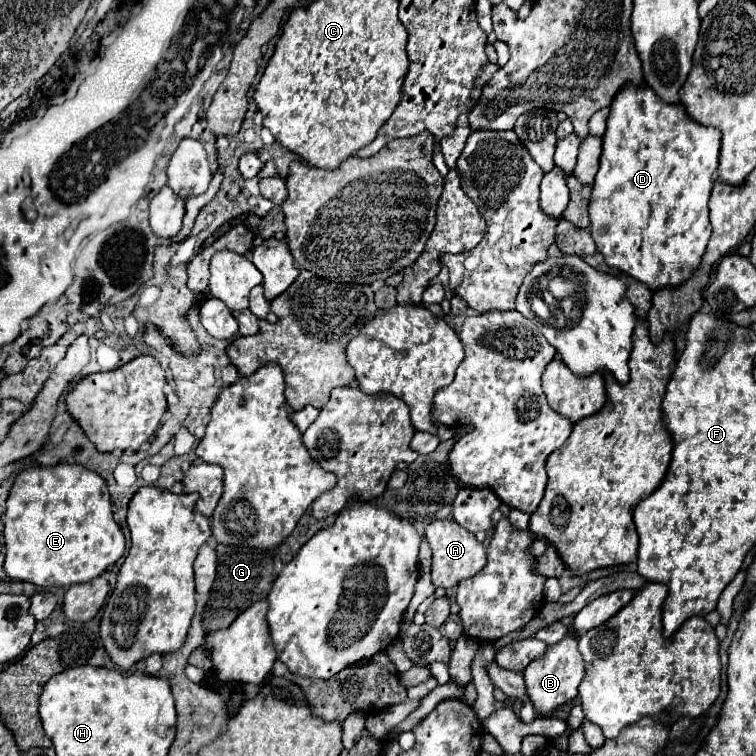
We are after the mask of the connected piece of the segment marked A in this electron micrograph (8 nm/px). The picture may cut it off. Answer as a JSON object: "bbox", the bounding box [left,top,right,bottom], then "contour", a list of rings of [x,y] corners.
{"bbox":[425,519,487,589],"contour":[[[437,519],[437,521],[433,521],[431,525],[425,527],[425,537],[427,537],[429,547],[433,551],[431,577],[433,577],[435,587],[449,589],[449,587],[457,585],[459,581],[477,575],[487,563],[485,547],[477,541],[477,537],[471,531],[463,529],[453,519]]]}

